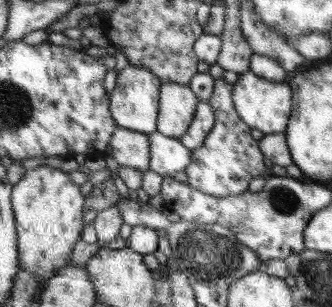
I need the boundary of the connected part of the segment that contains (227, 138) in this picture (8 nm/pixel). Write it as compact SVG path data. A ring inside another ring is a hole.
M224 77L215 79L212 95L207 101L214 111L215 124L203 145L191 150L192 162L184 168L188 185L216 198L242 196L248 191L250 181L264 175L266 171L258 141L250 137L251 127L242 122L240 114L234 109L233 89L234 85L226 82Z

